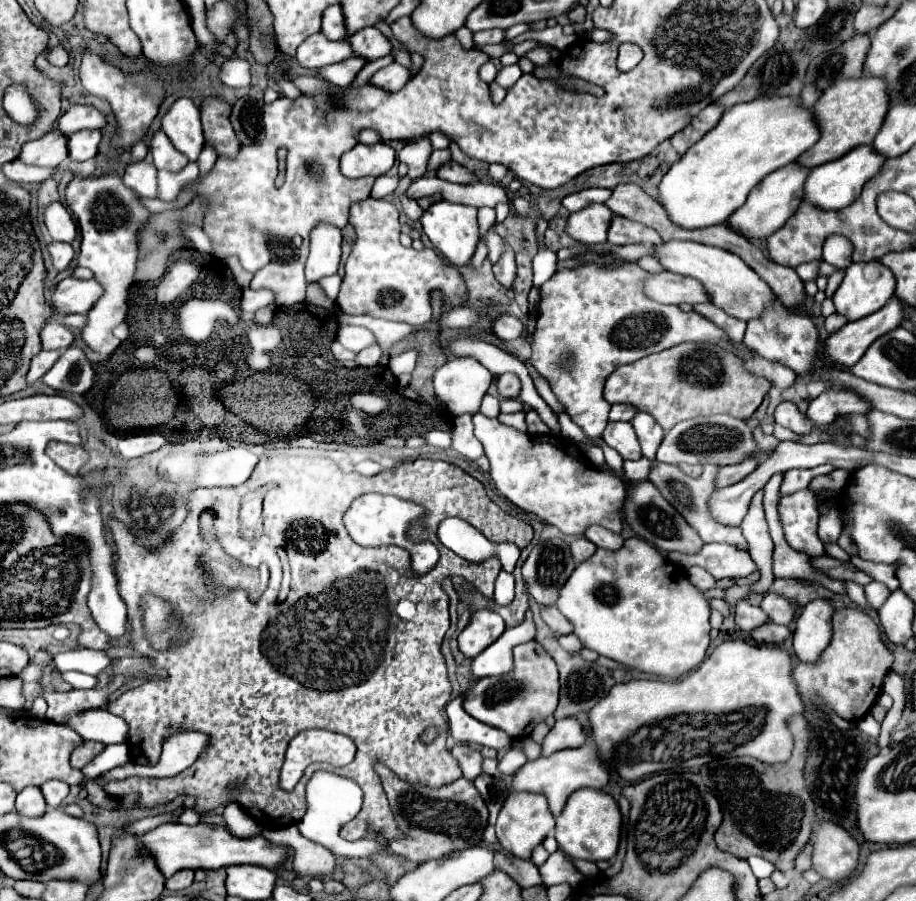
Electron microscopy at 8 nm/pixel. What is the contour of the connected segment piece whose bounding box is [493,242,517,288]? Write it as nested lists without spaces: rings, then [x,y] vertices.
[[[503,242],[503,244],[505,244],[505,252],[501,254],[501,260],[499,260],[497,264],[493,264],[493,272],[495,272],[497,280],[499,280],[503,286],[511,288],[511,284],[513,284],[513,280],[515,280],[515,272],[517,272],[517,268],[515,268],[513,250],[507,248],[507,242]]]

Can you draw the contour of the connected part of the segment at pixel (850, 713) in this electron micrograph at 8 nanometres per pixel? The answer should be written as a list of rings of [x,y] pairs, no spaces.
[[[835,610],[831,644],[823,650],[819,662],[811,666],[811,672],[793,672],[793,678],[805,700],[821,698],[841,718],[855,722],[853,718],[863,718],[875,704],[891,662],[893,654],[869,614],[861,610]]]

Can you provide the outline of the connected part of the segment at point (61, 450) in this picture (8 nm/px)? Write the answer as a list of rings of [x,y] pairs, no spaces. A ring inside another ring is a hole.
[[[49,442],[47,444],[47,454],[69,474],[77,474],[81,466],[89,460],[89,454],[81,446],[65,444],[65,442]]]

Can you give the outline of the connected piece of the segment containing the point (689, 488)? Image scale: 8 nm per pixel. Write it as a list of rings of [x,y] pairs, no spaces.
[[[655,460],[653,468],[649,472],[649,480],[659,488],[659,492],[663,494],[663,498],[669,500],[669,504],[673,504],[673,508],[677,508],[677,512],[681,512],[681,516],[689,524],[693,524],[693,528],[699,532],[699,536],[703,538],[703,542],[727,542],[727,544],[733,544],[737,548],[747,548],[747,542],[745,542],[745,538],[741,534],[741,528],[727,528],[723,524],[717,524],[717,522],[711,520],[709,512],[707,512],[707,498],[715,490],[713,480],[715,480],[717,470],[719,470],[717,466],[707,464],[705,472],[699,478],[691,478],[691,476],[683,474],[677,466],[663,464],[663,462]]]

